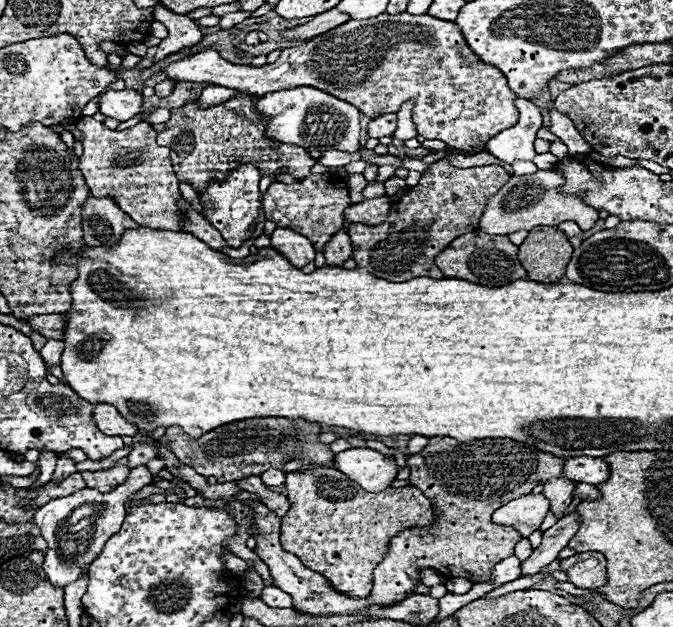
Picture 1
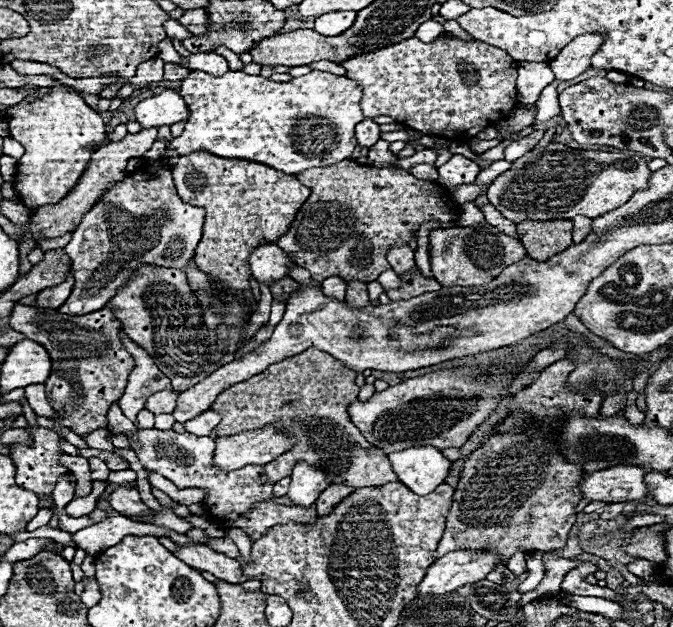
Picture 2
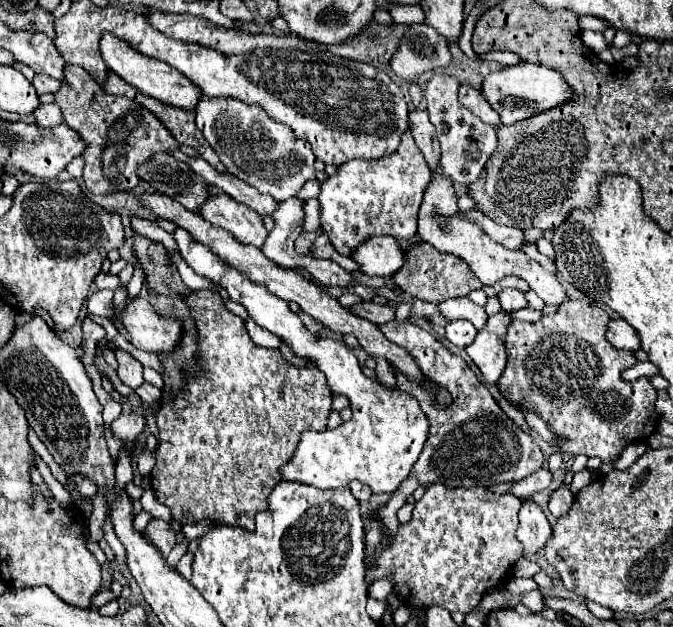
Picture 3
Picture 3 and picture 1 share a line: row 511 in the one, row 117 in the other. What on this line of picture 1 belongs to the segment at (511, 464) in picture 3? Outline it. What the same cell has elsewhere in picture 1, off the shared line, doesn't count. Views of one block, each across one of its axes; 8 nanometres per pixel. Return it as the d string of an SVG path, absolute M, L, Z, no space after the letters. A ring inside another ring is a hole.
M396 114L378 116L378 118L374 118L374 120L368 124L368 136L370 136L370 138L392 136L394 130L396 130L396 122L398 122L398 116L396 116Z

